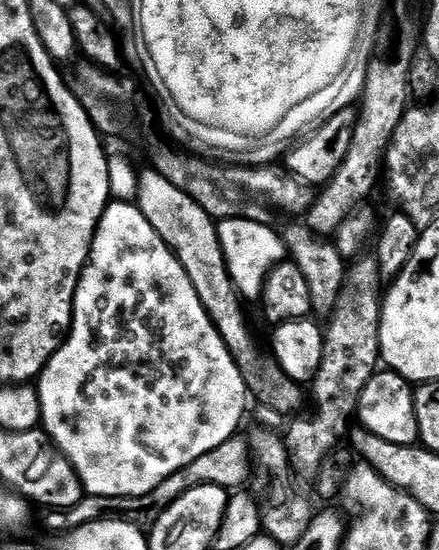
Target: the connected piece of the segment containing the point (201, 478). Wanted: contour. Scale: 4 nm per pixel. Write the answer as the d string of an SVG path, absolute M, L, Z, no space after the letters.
M212 452L198 457L198 461L194 461L188 467L183 467L178 473L174 473L169 479L162 481L162 485L158 485L158 489L154 489L148 495L142 497L98 497L85 494L84 499L78 501L78 505L67 508L63 513L53 514L56 516L53 517L52 523L56 527L60 527L59 529L71 529L78 525L86 525L95 519L125 519L128 523L134 523L141 529L148 529L156 522L163 508L169 507L175 499L182 497L182 493L202 485L217 485L216 479L212 479Z

